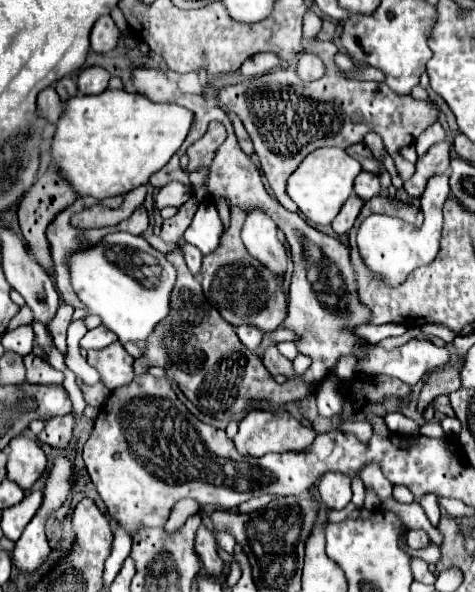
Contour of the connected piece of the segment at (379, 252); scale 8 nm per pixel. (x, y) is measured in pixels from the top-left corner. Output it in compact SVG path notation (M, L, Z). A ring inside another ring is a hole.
M435 174L429 178L425 194L421 196L421 210L425 214L425 222L421 228L415 228L401 219L394 219L387 214L371 214L363 220L359 232L357 232L357 246L361 252L361 258L365 266L375 272L387 286L403 284L409 272L413 272L419 266L429 264L437 252L439 252L439 240L441 240L441 228L443 228L443 204L449 196L449 174Z

